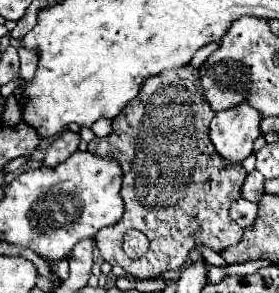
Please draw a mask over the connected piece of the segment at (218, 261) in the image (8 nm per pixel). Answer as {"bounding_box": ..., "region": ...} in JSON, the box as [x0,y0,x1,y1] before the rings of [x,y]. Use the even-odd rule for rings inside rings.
{"bounding_box":[198,247,228,267],"region":[[[198,247],[198,251],[204,255],[204,259],[208,259],[208,265],[214,265],[214,267],[228,267],[228,265],[224,263],[224,257],[222,257],[220,253],[216,253],[216,251],[208,249],[208,247]]]}

